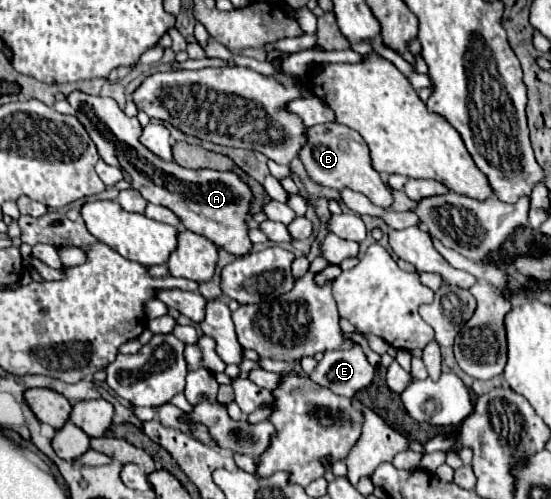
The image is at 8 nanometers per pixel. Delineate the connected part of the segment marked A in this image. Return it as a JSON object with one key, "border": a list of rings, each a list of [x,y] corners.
{"border":[[[72,91],[68,103],[76,109],[78,121],[86,127],[88,135],[98,147],[100,157],[108,165],[116,165],[122,169],[124,179],[130,181],[134,189],[142,193],[148,203],[164,205],[172,209],[186,229],[192,233],[204,235],[216,245],[224,247],[232,255],[244,255],[250,251],[252,243],[248,239],[248,227],[244,223],[248,215],[248,205],[252,193],[242,179],[230,171],[212,171],[212,169],[184,169],[174,161],[162,161],[154,153],[150,153],[140,141],[142,127],[136,117],[126,117],[124,111],[110,97],[86,95],[82,91]]]}

